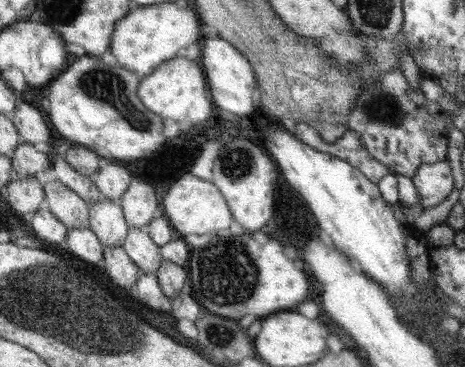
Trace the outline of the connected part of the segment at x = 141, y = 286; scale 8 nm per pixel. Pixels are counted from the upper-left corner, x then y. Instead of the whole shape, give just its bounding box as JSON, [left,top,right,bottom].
[131,272,172,312]

